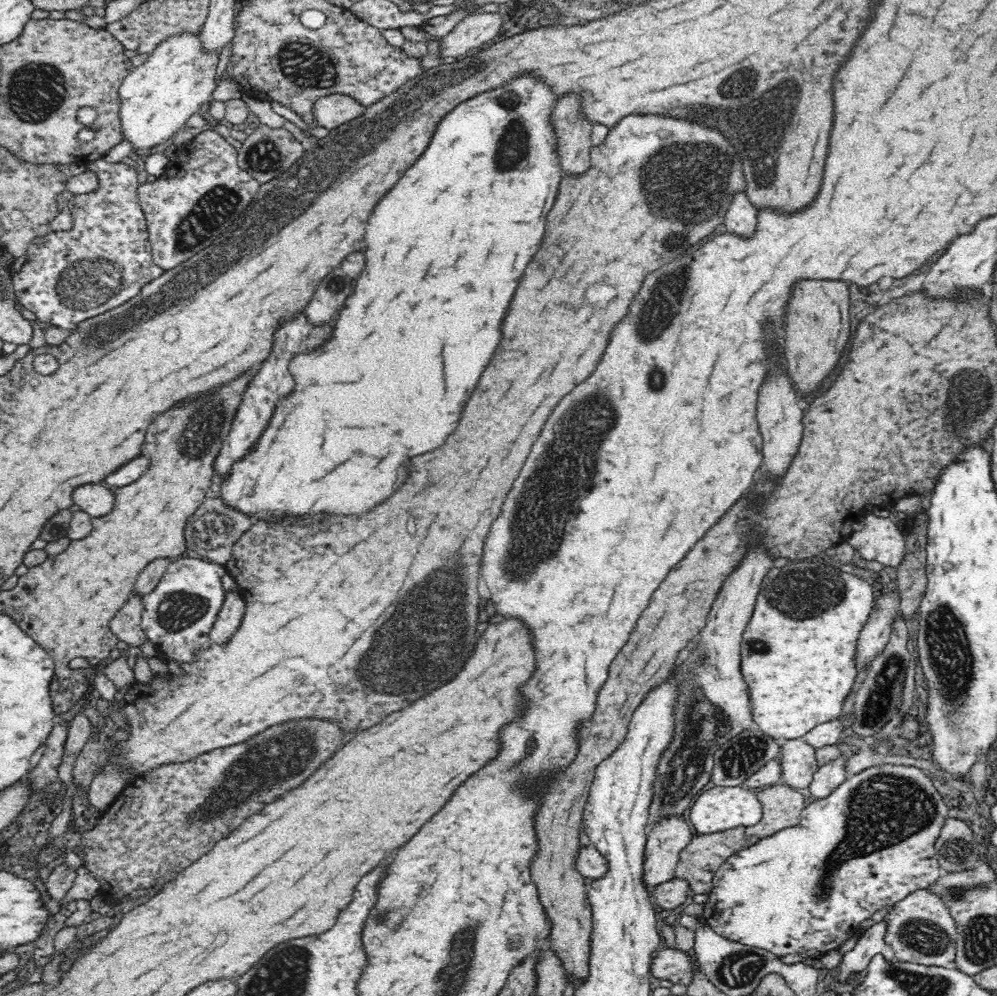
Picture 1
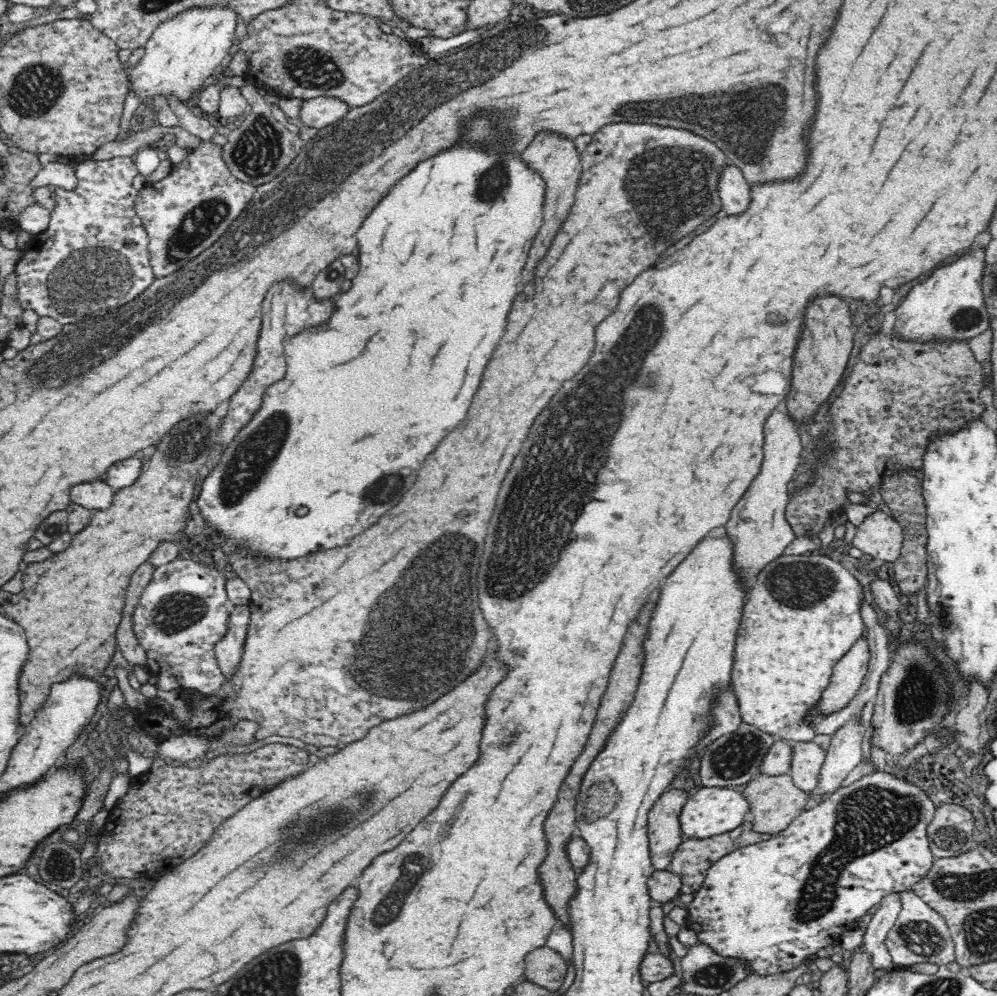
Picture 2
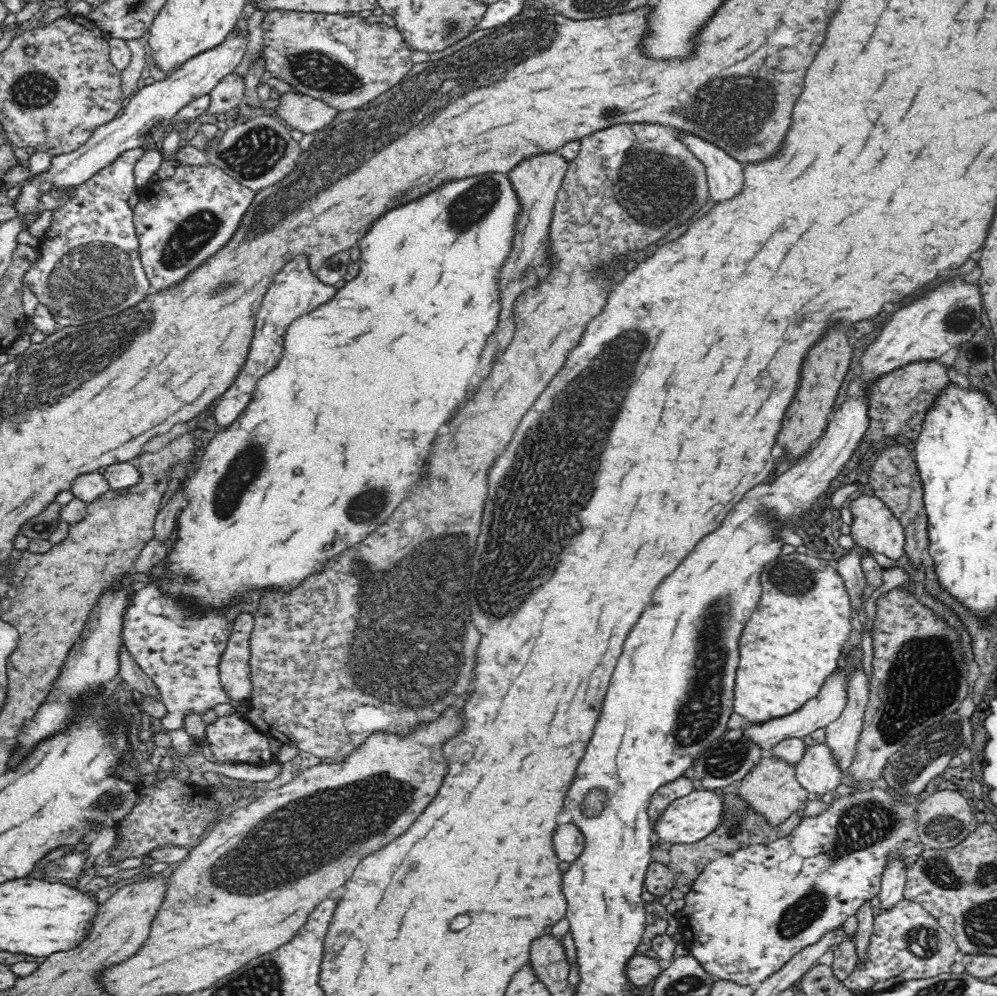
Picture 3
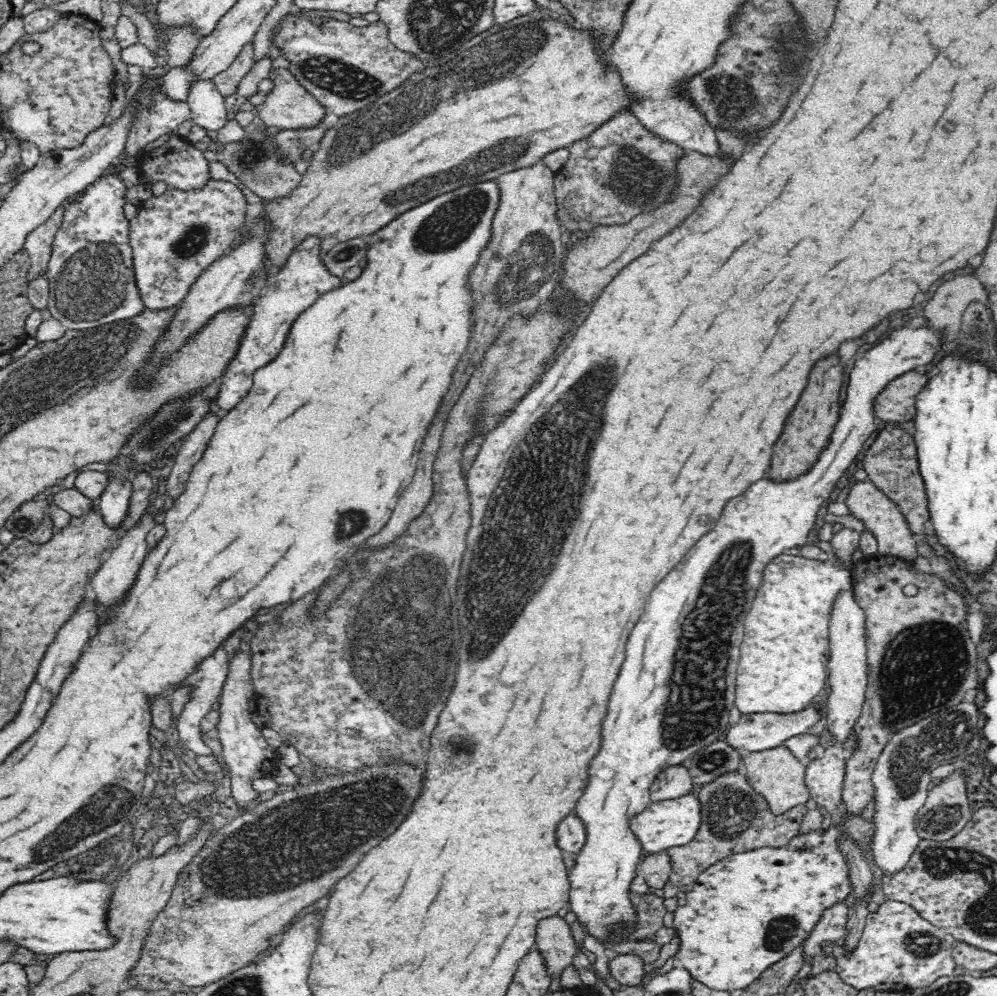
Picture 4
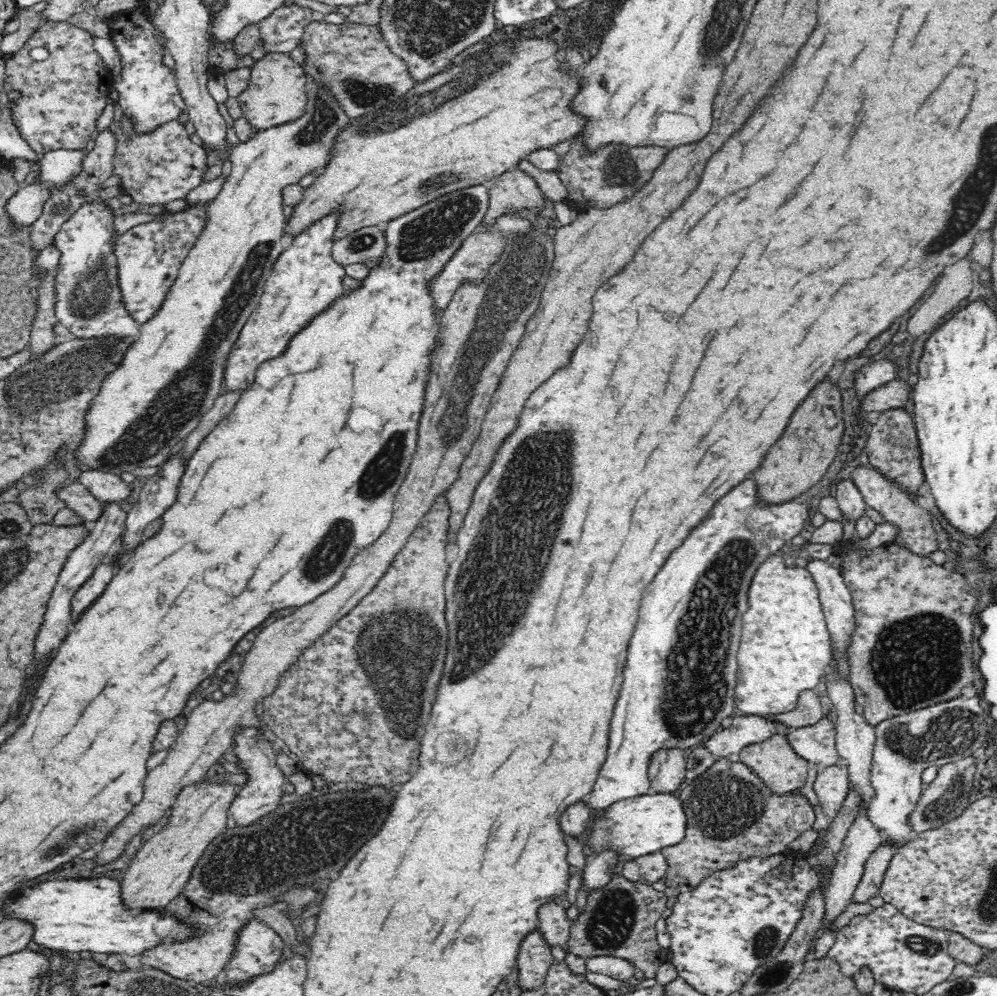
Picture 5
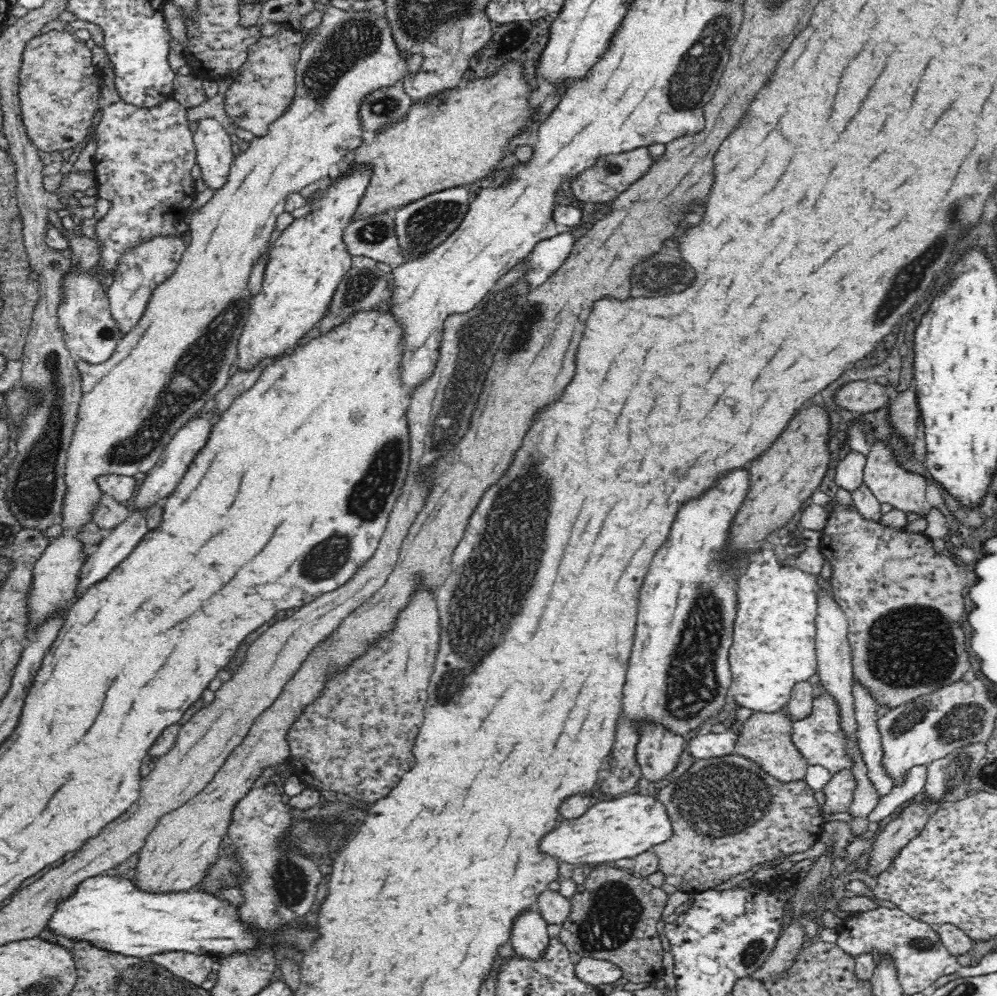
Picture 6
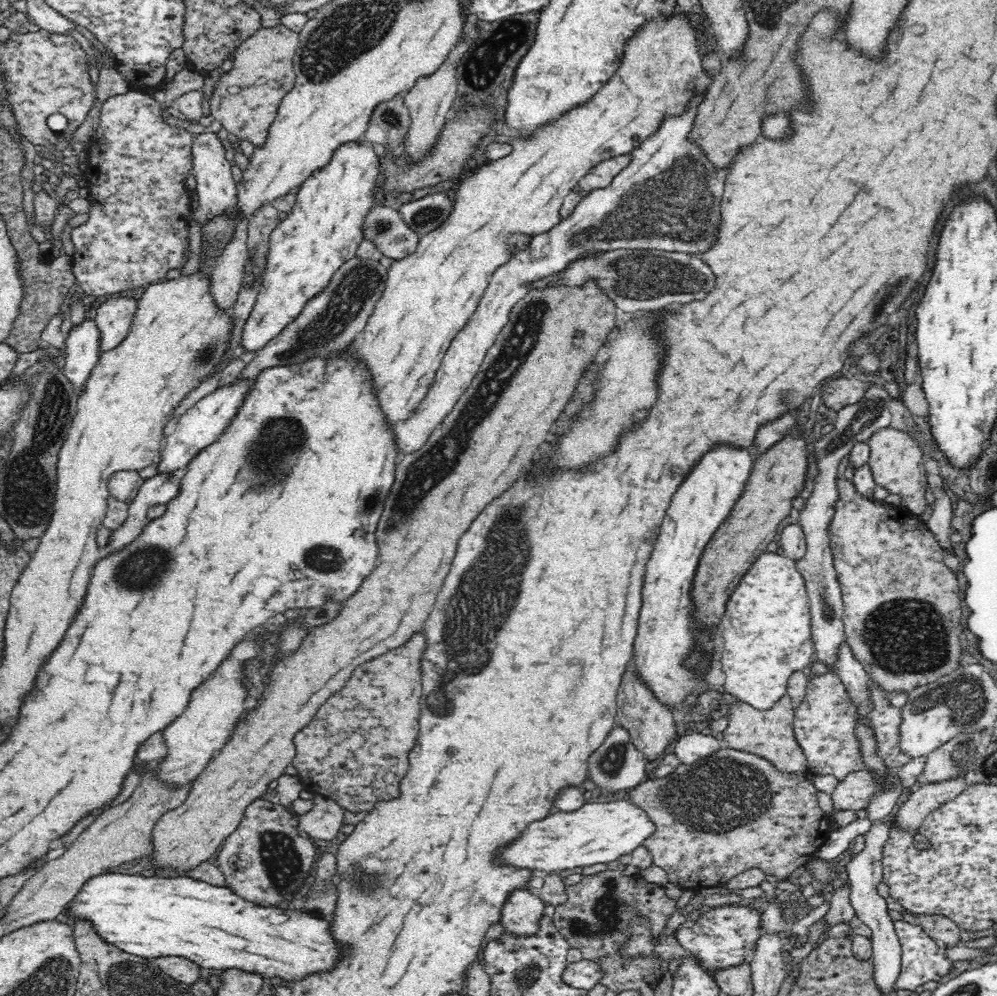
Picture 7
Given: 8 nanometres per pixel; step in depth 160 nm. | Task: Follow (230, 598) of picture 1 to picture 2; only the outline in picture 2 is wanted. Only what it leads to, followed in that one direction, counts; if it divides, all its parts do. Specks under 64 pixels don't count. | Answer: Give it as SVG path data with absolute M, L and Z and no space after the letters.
M231 606L229 616L229 629L222 637L222 640L215 646L215 655L218 666L226 680L233 679L240 658L242 658L242 648L246 640L246 630L248 630L248 620L250 620L250 608L248 606Z

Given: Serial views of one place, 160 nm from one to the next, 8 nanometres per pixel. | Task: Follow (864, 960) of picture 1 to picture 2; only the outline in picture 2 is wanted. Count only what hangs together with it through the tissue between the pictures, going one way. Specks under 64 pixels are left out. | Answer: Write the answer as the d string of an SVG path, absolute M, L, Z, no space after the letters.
M893 893L880 900L880 907L863 928L863 949L872 955L873 965L877 971L888 973L892 968L892 957L884 945L884 940L896 923L902 908L901 896L902 893Z

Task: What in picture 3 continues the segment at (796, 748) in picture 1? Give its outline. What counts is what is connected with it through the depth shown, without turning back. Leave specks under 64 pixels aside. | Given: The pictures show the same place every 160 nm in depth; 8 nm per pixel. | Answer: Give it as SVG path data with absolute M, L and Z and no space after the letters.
M824 743L807 748L804 758L797 763L796 779L808 792L828 799L842 784L845 772L840 769L832 751Z

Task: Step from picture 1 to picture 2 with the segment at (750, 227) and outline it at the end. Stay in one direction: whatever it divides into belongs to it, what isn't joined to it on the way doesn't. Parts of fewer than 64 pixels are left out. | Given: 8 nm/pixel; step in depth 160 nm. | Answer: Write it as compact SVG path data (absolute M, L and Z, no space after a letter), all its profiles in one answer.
M726 162L718 178L718 196L724 212L742 214L750 204L750 185L743 172Z

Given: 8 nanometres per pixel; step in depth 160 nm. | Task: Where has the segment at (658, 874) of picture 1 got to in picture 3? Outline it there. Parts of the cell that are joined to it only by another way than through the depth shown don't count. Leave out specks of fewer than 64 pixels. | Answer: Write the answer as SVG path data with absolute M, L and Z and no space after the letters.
M681 775L677 780L664 784L652 796L648 815L651 823L654 823L665 811L669 805L682 796L688 796L697 789L695 783L688 778L688 775Z

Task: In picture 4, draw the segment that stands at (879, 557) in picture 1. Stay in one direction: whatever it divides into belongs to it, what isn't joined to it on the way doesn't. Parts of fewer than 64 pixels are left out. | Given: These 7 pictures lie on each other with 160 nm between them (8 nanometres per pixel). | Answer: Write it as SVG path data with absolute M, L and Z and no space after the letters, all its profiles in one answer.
M869 479L865 481L856 480L854 484L851 484L845 503L849 512L856 518L860 518L866 524L865 528L874 534L880 554L886 556L891 554L908 562L913 562L919 556L914 533L905 514L893 499L888 498L885 492L882 492L872 481Z

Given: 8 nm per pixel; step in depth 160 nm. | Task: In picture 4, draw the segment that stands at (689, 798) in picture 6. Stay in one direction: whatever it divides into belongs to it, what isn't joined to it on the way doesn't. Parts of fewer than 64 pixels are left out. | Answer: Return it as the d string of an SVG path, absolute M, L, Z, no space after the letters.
M743 769L725 773L702 786L697 797L702 821L694 840L666 850L671 857L672 876L676 882L674 886L680 890L684 886L687 892L694 887L703 870L727 856L750 852L752 849L785 847L798 835L798 829L808 812L805 804L802 804L784 815L772 813L766 799L752 789Z

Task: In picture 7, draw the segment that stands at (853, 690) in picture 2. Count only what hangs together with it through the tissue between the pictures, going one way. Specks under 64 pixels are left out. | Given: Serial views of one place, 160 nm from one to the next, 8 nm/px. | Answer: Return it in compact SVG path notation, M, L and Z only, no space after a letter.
M696 731L677 740L673 755L681 764L690 765L726 747L722 738L717 740L712 735L704 735Z

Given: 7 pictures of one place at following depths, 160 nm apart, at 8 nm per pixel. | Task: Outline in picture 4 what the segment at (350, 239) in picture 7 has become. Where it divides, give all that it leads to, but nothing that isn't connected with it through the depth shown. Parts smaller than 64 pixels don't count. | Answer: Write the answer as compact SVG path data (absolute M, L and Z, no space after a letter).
M310 236L300 242L290 254L283 265L282 270L274 276L264 296L256 302L256 306L250 308L250 326L246 328L246 334L242 338L242 346L238 348L234 360L228 362L228 368L224 370L222 386L216 402L222 410L232 410L243 400L252 386L253 372L258 368L272 362L282 350L293 322L301 312L310 308L323 295L334 291L344 285L345 280L326 268L321 254L321 238Z

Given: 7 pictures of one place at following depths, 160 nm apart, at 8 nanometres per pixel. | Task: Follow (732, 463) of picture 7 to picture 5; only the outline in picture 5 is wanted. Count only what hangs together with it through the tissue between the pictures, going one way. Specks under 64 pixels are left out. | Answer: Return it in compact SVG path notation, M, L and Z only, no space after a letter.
M744 480L742 484L734 486L732 492L728 492L722 500L718 500L718 504L714 504L714 510L710 510L710 516L706 516L706 520L702 520L698 524L698 528L694 528L694 532L688 534L688 538L684 540L682 548L676 548L672 552L672 556L668 556L664 568L658 572L658 576L654 576L654 580L648 584L644 598L642 598L642 608L640 608L640 618L634 630L634 636L630 640L628 646L628 658L623 670L623 683L616 701L612 720L609 728L609 748L607 758L602 764L598 782L594 784L592 794L584 800L593 813L602 813L606 808L614 805L618 800L632 798L634 796L642 796L652 792L650 780L648 777L648 767L650 758L659 749L680 748L689 750L695 746L701 746L706 738L710 738L716 731L720 731L721 722L730 717L734 710L734 690L737 684L738 662L736 662L736 652L738 652L738 644L740 644L740 628L742 628L742 614L748 608L748 588L752 582L752 576L756 572L756 568L760 566L768 556L781 553L782 546L789 544L794 536L798 535L800 530L804 528L804 522L808 520L808 502L798 502L791 500L779 505L760 505L760 501L756 498L756 484L754 480Z

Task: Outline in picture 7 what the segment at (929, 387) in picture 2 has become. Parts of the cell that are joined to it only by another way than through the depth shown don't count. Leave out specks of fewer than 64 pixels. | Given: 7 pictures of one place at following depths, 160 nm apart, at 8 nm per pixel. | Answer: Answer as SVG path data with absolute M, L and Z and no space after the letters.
M842 376L826 382L820 393L826 408L839 411L844 406L856 405L866 390L867 383L854 379L854 377Z

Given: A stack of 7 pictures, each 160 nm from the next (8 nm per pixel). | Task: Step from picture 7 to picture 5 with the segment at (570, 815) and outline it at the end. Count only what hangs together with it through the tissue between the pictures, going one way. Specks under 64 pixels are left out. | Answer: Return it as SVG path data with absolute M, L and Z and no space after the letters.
M650 792L614 803L602 813L594 814L589 826L580 836L576 836L575 839L581 844L584 852L614 851L618 856L622 854L635 859L682 842L687 819L678 797Z

